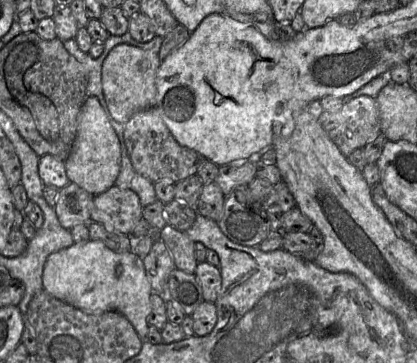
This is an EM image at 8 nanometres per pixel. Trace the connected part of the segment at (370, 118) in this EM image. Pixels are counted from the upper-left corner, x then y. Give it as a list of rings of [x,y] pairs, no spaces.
[[[366,95],[345,102],[337,112],[323,111],[318,122],[346,158],[381,133],[376,99]]]

